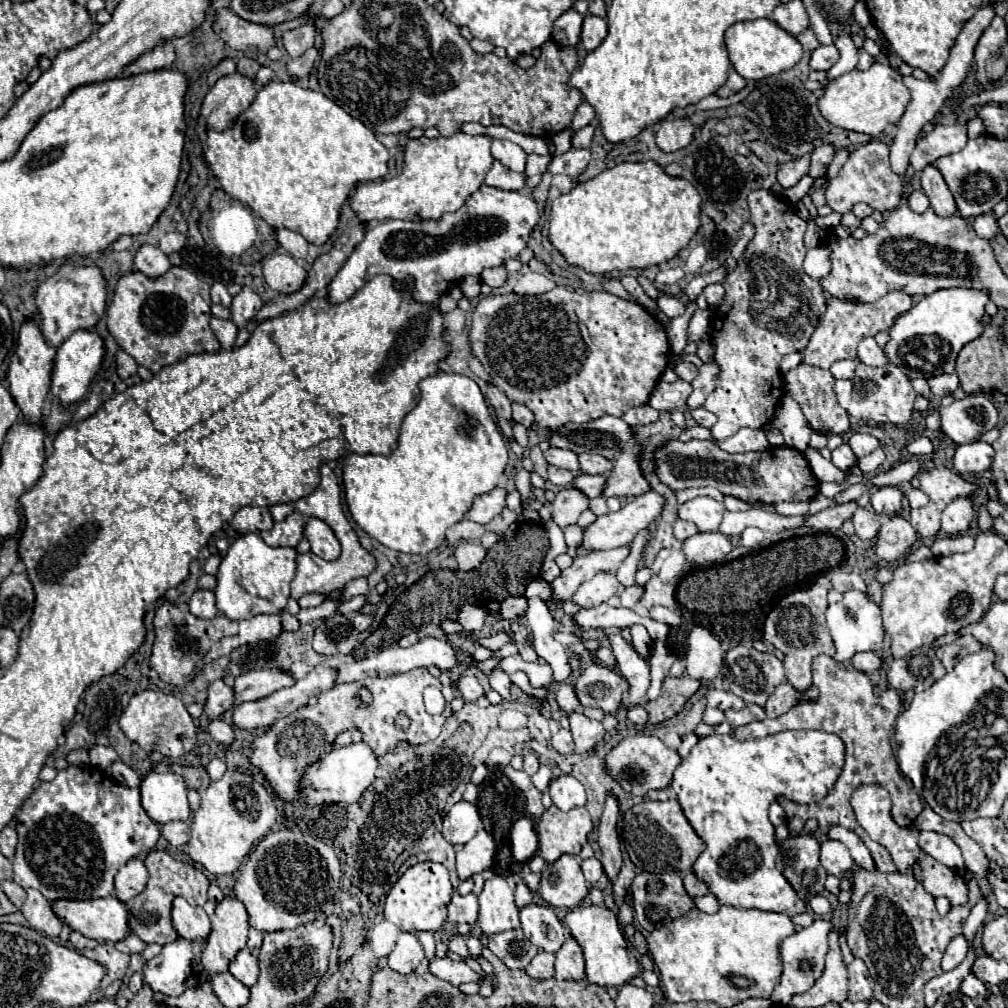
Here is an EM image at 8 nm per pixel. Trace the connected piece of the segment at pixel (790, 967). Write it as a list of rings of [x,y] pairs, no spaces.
[[[817,918],[809,928],[801,928],[799,932],[787,936],[781,942],[781,960],[783,960],[783,974],[781,974],[781,982],[779,988],[773,990],[771,1000],[775,1004],[783,1004],[789,1006],[791,996],[807,992],[817,978],[821,978],[823,968],[825,968],[825,954],[827,954],[827,934],[831,930],[831,922]]]

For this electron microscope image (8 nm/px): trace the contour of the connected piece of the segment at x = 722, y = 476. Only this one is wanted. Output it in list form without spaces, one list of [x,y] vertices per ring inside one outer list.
[[[669,440],[665,446],[655,450],[655,474],[671,490],[683,490],[693,486],[713,486],[721,494],[735,496],[749,504],[765,502],[801,502],[811,500],[819,492],[819,482],[811,474],[809,462],[803,452],[789,446],[767,448],[763,452],[729,454],[715,446],[713,440]]]

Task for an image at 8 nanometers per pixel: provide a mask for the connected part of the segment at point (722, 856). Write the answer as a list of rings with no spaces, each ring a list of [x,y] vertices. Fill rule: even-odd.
[[[787,730],[775,736],[743,740],[743,742],[731,734],[727,736],[713,734],[699,738],[699,742],[689,752],[689,756],[677,766],[671,788],[677,794],[685,818],[693,826],[695,834],[705,842],[705,850],[695,860],[691,870],[701,882],[707,884],[709,892],[717,898],[719,904],[783,912],[787,916],[805,912],[803,900],[799,900],[799,896],[785,880],[785,876],[775,868],[777,838],[775,838],[775,826],[771,824],[767,810],[777,796],[785,796],[789,800],[805,800],[805,802],[823,800],[833,790],[833,784],[841,774],[843,762],[845,762],[845,752],[841,738],[823,730],[801,730],[801,732]]]

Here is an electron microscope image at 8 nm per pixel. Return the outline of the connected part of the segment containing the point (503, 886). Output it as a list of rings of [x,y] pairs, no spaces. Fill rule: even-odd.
[[[493,876],[485,882],[479,894],[477,924],[485,936],[519,928],[519,908],[513,900],[513,888],[501,876]]]

